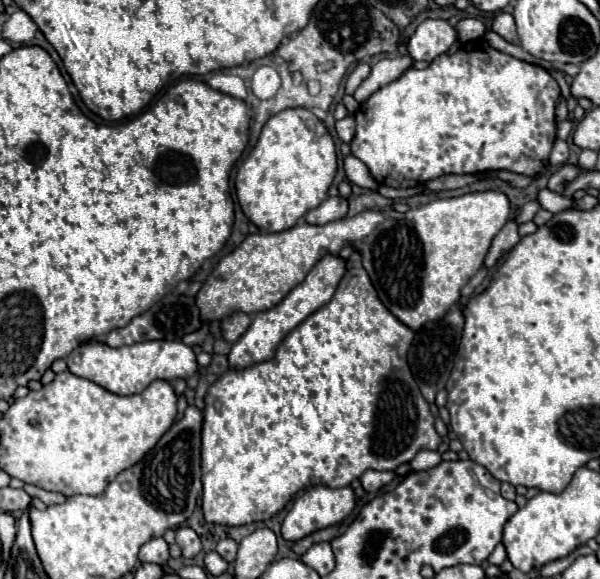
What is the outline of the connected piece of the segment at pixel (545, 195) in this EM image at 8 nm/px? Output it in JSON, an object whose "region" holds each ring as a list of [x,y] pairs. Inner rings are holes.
{"region":[[[540,190],[538,202],[544,210],[548,210],[552,214],[558,214],[558,212],[564,212],[564,210],[572,208],[572,198],[566,198],[566,196],[550,192],[550,190]]]}

